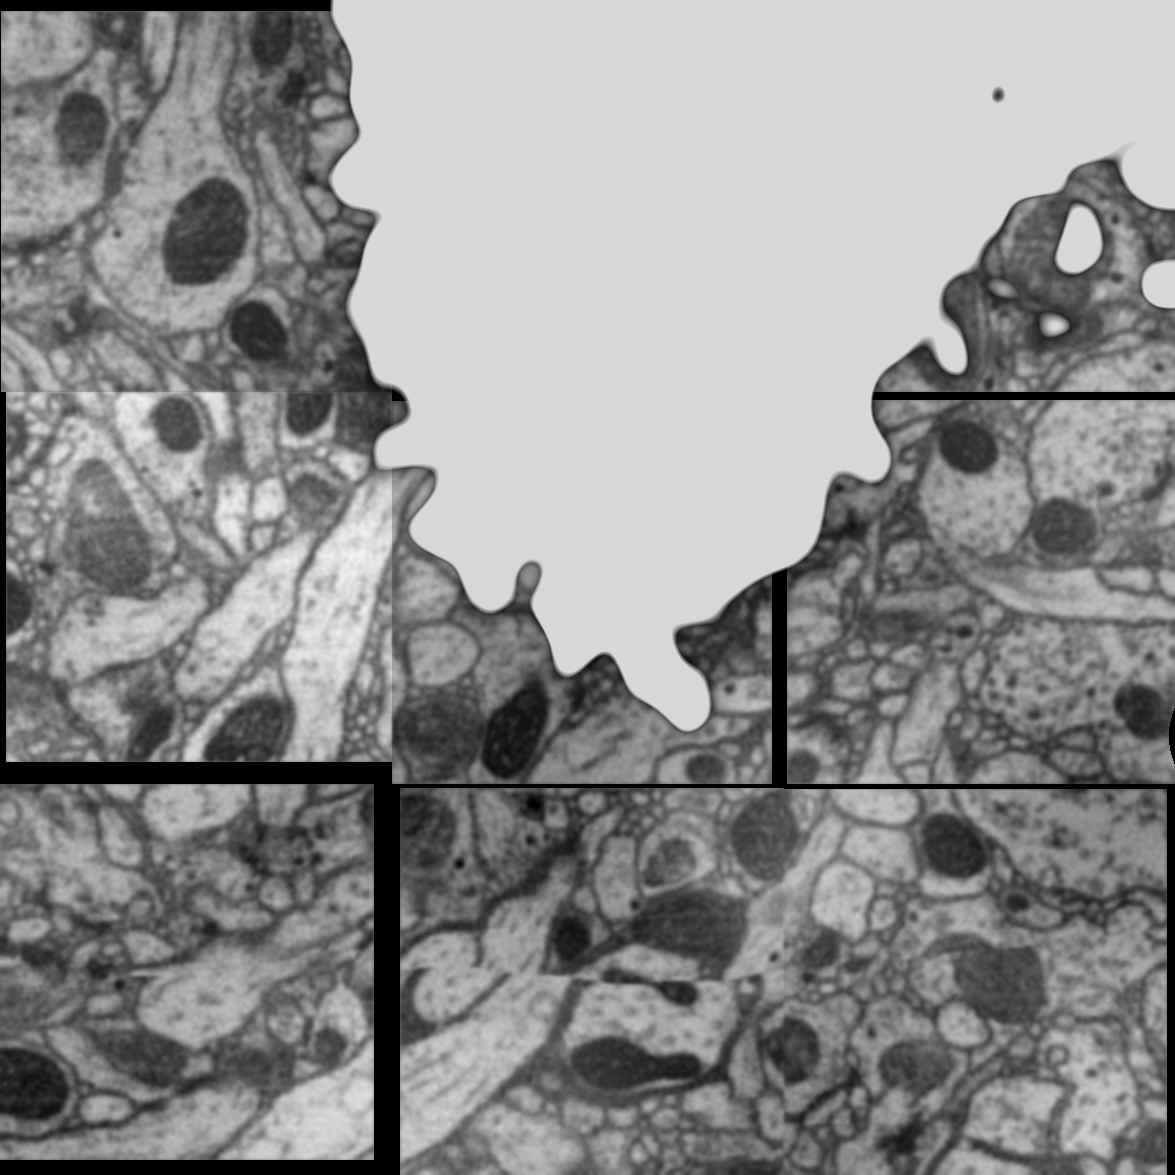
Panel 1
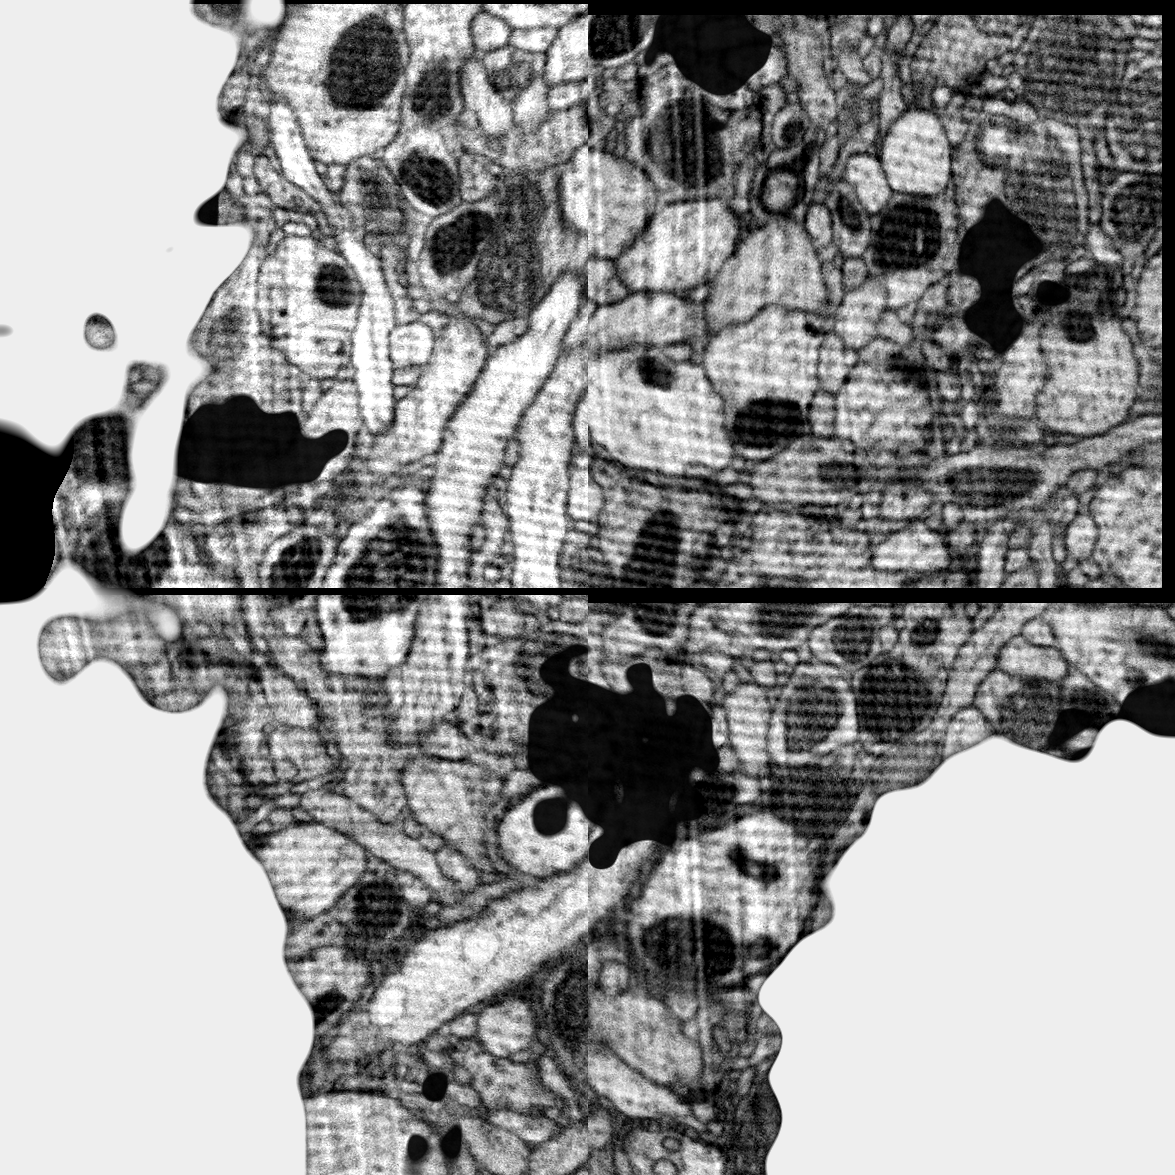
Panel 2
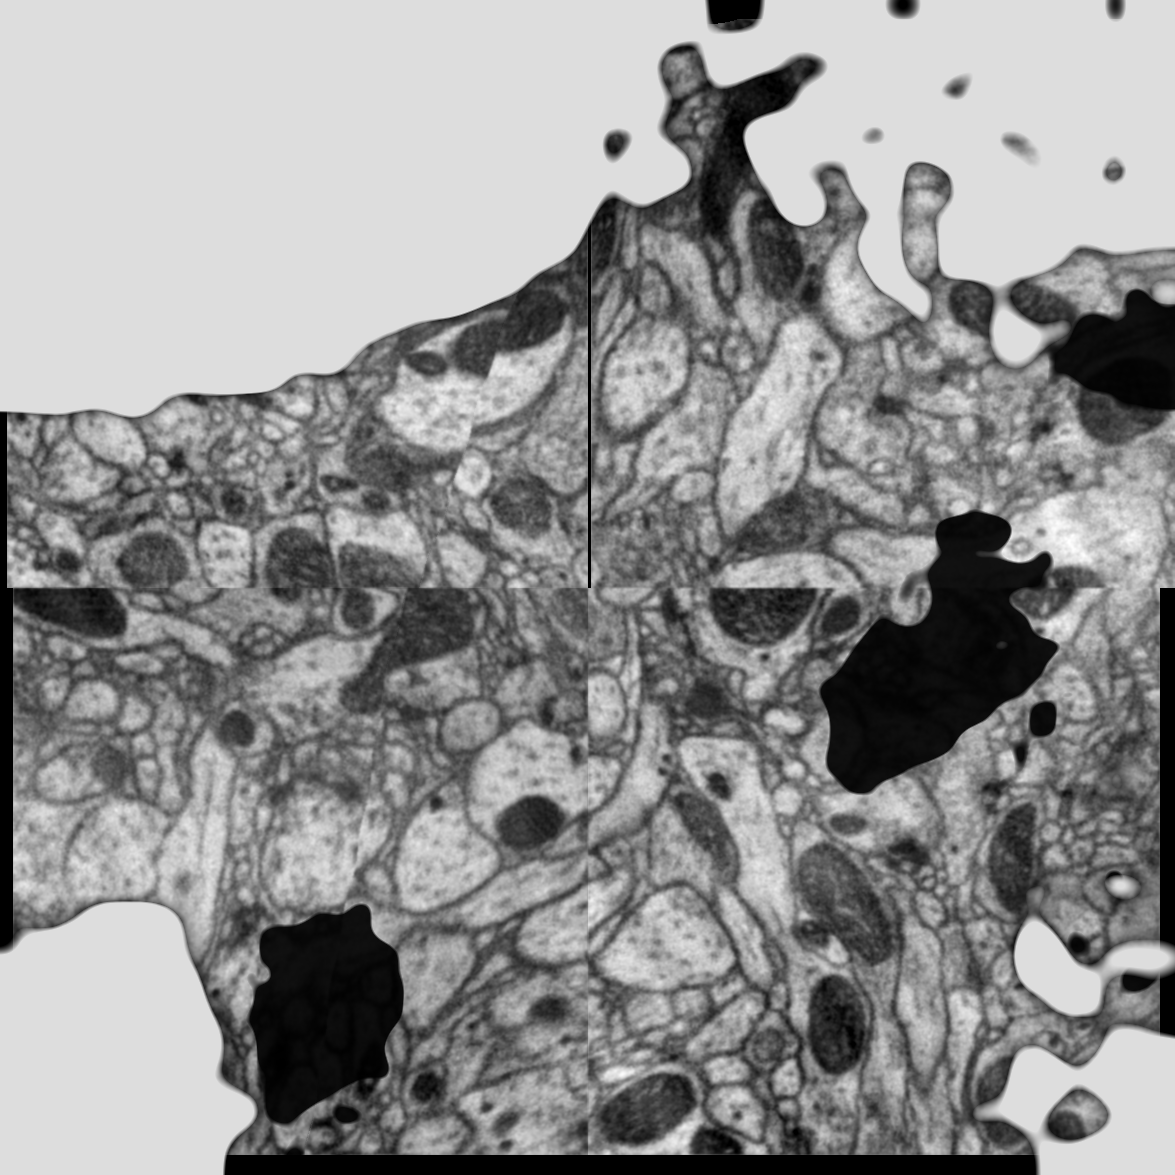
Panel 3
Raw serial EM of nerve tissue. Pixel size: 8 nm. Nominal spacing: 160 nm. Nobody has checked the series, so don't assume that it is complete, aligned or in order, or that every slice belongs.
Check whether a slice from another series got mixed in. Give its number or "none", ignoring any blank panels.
none

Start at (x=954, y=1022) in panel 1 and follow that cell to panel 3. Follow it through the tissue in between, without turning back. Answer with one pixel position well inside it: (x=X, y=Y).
(x=108, y=433)

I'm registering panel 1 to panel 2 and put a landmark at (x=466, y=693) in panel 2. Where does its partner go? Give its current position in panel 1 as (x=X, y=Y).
(x=306, y=844)

